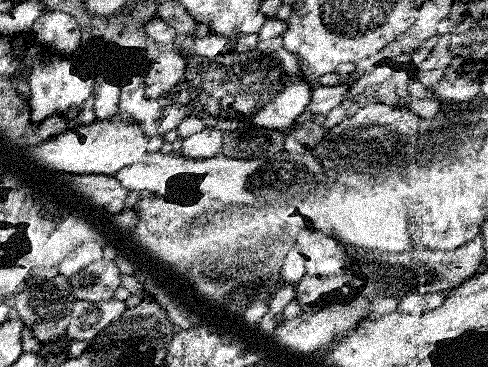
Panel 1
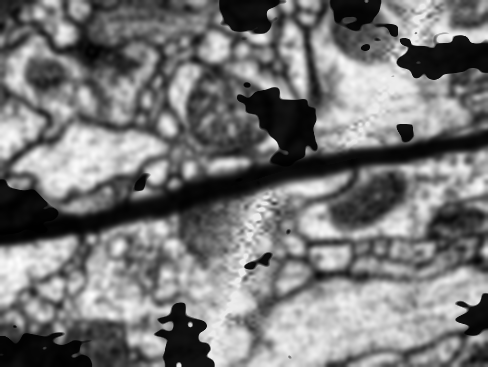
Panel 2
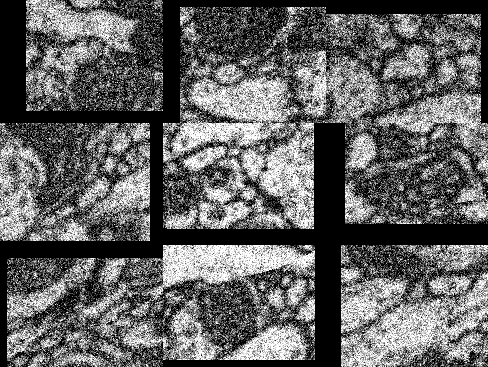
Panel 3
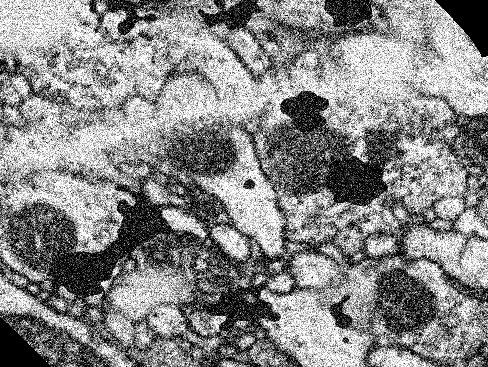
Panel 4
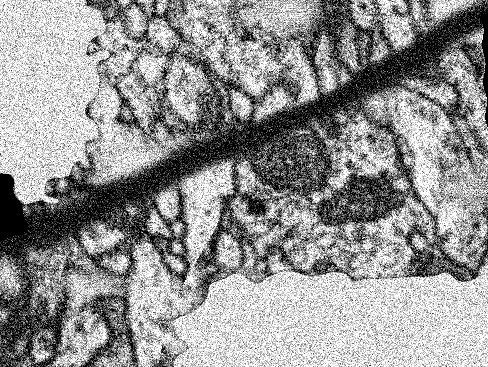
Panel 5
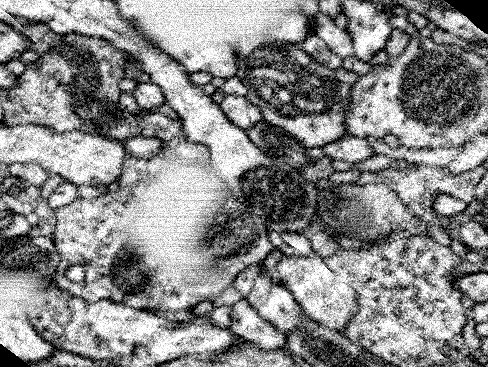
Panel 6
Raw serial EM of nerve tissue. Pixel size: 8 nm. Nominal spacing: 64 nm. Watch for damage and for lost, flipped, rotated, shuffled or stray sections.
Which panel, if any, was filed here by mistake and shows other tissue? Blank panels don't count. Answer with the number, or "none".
none

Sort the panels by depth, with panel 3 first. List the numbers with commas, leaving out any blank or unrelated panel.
3, 1, 6, 5, 4, 2

